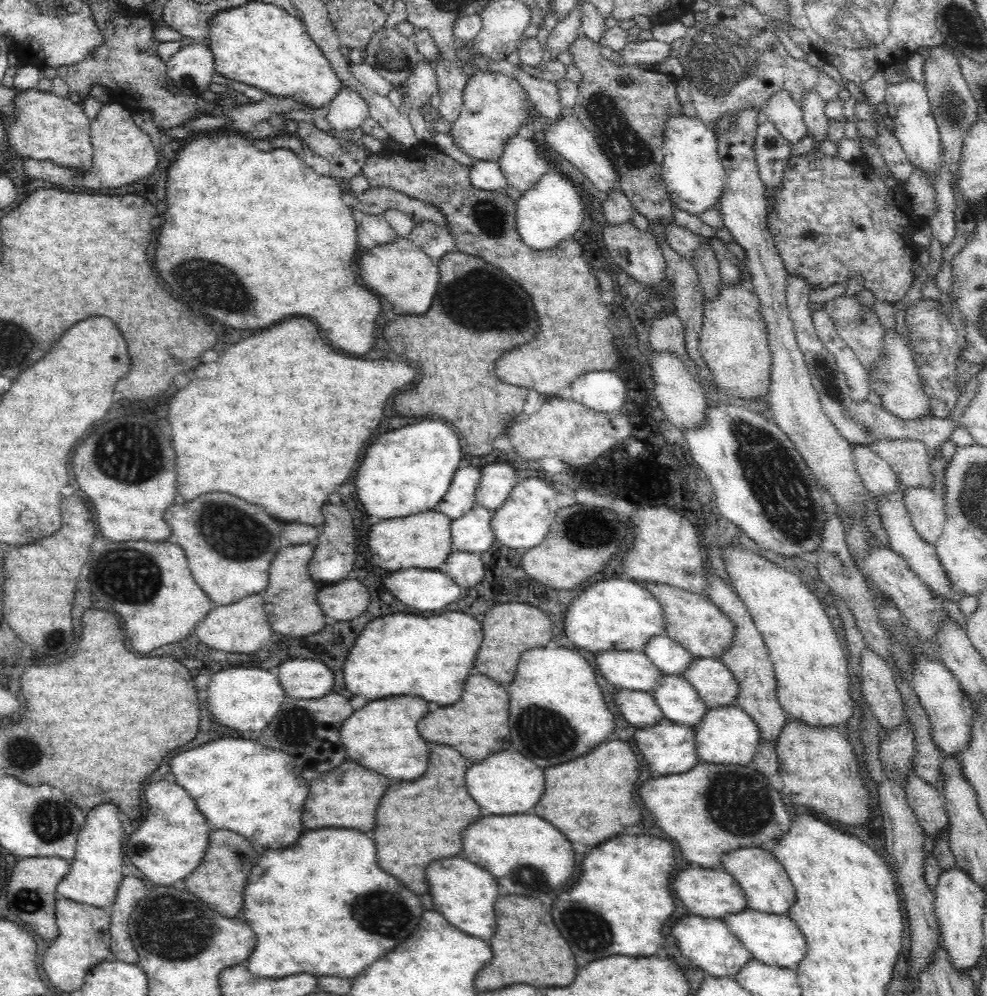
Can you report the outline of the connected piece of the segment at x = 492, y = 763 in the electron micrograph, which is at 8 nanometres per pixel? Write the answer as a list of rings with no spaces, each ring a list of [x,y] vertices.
[[[502,750],[466,770],[466,788],[488,814],[524,814],[540,800],[544,792],[544,776],[542,770],[522,754]]]

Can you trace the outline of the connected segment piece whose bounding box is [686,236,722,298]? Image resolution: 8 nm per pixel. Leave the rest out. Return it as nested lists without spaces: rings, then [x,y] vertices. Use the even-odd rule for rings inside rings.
[[[703,236],[700,237],[705,238],[705,240],[701,242],[700,248],[696,250],[693,256],[686,261],[690,262],[690,265],[693,266],[694,272],[696,272],[696,274],[698,275],[705,296],[707,296],[707,298],[712,298],[712,296],[714,296],[714,294],[718,292],[718,286],[722,284],[722,280],[720,277],[719,261],[718,259],[716,259],[716,255],[712,250],[710,239]]]

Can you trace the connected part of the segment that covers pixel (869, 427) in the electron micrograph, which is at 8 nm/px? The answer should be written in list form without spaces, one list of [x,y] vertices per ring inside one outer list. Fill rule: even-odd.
[[[787,274],[786,308],[790,313],[790,320],[797,338],[798,346],[803,353],[808,371],[811,374],[811,382],[819,395],[825,416],[833,423],[838,433],[847,441],[866,446],[872,440],[880,439],[910,439],[921,440],[928,451],[934,452],[938,444],[952,433],[959,422],[954,420],[942,420],[940,418],[926,418],[924,422],[905,422],[889,414],[886,409],[875,407],[873,404],[857,404],[851,402],[849,389],[845,382],[844,373],[838,371],[835,359],[828,353],[818,337],[812,318],[812,303],[808,299],[810,285],[802,277]]]

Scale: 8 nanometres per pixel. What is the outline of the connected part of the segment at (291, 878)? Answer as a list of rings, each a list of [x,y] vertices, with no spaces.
[[[322,828],[322,830],[312,830],[312,832],[302,834],[298,838],[298,842],[294,842],[294,846],[288,846],[284,850],[266,850],[260,856],[258,864],[252,868],[250,878],[246,882],[242,914],[244,914],[244,920],[248,922],[248,926],[254,930],[256,940],[258,940],[256,948],[254,948],[254,954],[250,954],[250,958],[248,958],[248,970],[250,970],[252,975],[262,976],[262,978],[282,978],[282,976],[290,976],[290,974],[298,974],[298,972],[308,972],[312,976],[354,978],[364,968],[374,964],[378,958],[388,954],[396,944],[404,942],[412,934],[412,930],[416,928],[416,924],[422,918],[422,906],[420,906],[420,900],[418,900],[418,896],[414,892],[406,890],[404,886],[400,890],[400,882],[396,878],[392,878],[390,874],[382,872],[376,866],[376,846],[374,846],[374,840],[370,840],[366,834],[362,834],[358,830]]]

